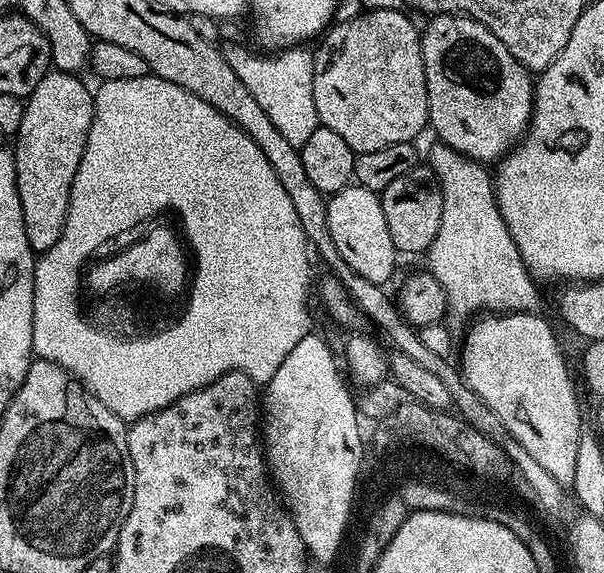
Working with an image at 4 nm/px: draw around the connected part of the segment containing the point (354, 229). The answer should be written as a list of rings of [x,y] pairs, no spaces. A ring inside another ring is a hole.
[[[359,186],[343,188],[328,200],[328,220],[330,236],[347,266],[374,284],[387,285],[398,253],[386,226],[386,214],[382,214],[379,195]]]

